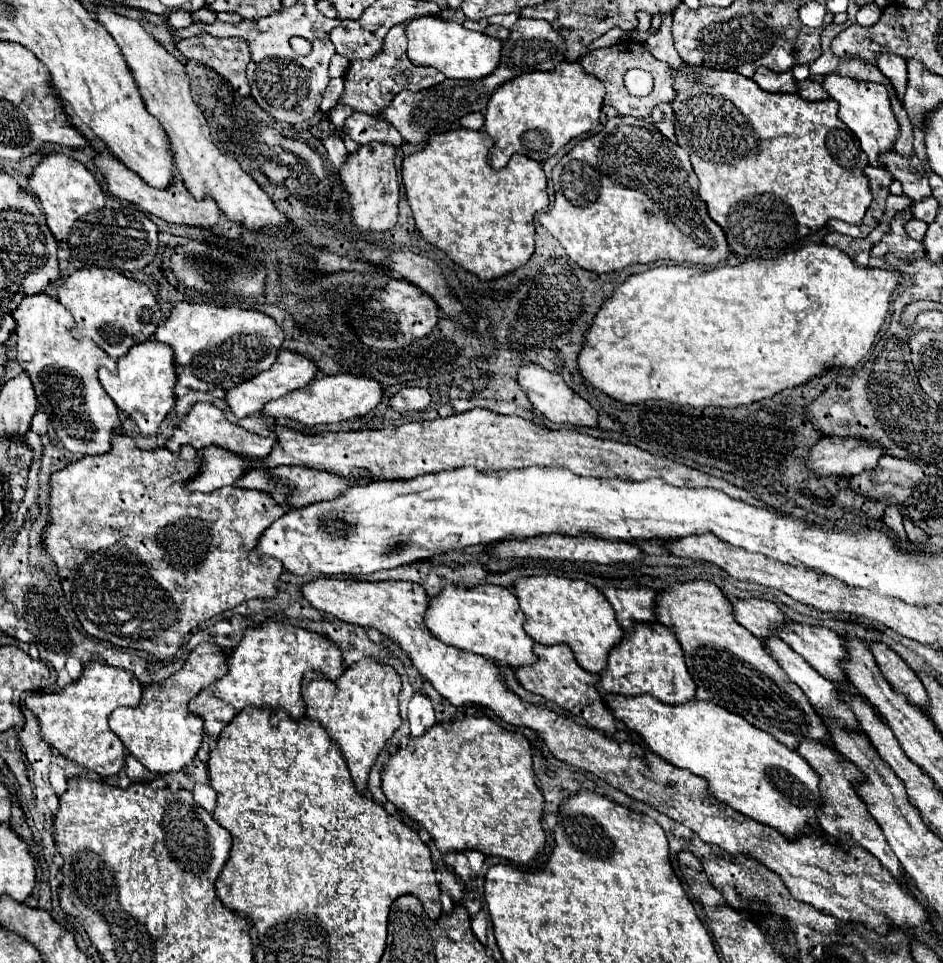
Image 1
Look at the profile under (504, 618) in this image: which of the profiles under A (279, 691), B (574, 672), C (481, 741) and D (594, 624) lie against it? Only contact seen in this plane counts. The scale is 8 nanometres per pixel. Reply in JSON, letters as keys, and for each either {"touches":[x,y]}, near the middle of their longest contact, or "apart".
{"A":"apart","B":{"touches":[534,662]},"C":"apart","D":{"touches":[524,616]}}

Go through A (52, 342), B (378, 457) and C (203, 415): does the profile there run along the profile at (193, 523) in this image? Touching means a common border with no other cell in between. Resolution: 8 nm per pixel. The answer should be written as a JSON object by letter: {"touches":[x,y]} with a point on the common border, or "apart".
{"A":{"touches":[107,451]},"B":{"touches":[194,475]},"C":{"touches":[181,447]}}

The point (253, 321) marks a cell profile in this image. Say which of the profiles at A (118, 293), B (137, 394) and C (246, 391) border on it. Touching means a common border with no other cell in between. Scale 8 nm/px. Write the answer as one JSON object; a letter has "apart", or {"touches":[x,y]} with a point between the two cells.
{"A":{"touches":[156,328]},"B":{"touches":[171,356]},"C":{"touches":[253,375]}}

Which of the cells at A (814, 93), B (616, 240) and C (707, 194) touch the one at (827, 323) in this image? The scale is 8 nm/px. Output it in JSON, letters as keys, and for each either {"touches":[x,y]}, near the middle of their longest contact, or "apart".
{"A":"apart","B":{"touches":[701,267]},"C":{"touches":[773,257]}}

